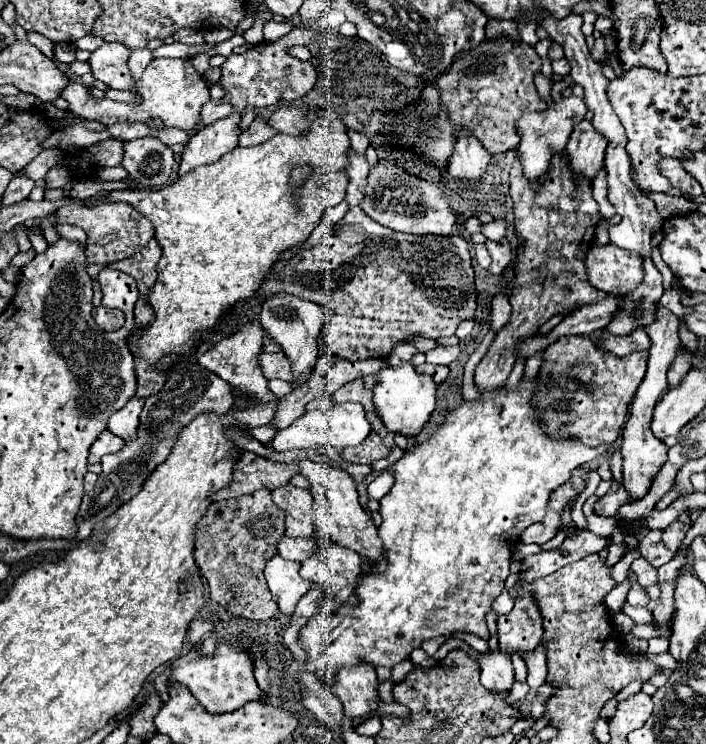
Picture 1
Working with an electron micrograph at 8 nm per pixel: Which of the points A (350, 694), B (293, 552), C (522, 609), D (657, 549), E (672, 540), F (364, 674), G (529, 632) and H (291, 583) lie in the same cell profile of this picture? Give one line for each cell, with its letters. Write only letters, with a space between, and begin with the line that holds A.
A F
B
C G
D
E
H

